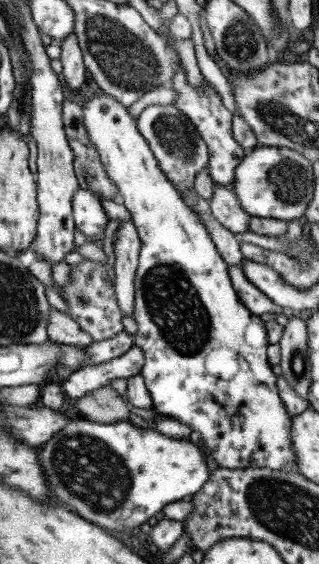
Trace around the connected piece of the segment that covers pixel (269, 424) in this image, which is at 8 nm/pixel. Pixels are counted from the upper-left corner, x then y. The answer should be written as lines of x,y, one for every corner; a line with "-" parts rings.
100,90
99,93
94,93
93,97
84,103
83,110
85,113
85,124
90,134
90,141
96,145
98,153
100,153
101,163
108,173
108,176
118,186
121,195
125,201
125,207
129,211
132,221
139,231
141,237
141,252
139,255
139,268
137,269
137,277
135,279
135,311
133,317
137,322
137,333
135,335
135,343
145,351
145,366
142,368
141,374
144,376
146,385
153,397
152,410
162,416
170,416
184,425
190,425
192,429
199,431
201,442
210,458
221,468
230,469
248,469
248,468
264,468
282,470
286,473
301,473
297,451
294,449
292,435
293,417
281,396
281,389
278,387
279,376
272,371
272,365
268,361
268,329
266,329
266,318
255,314
241,300
240,294
233,287
233,279
229,272
229,263
222,257
218,251
217,245
214,243
213,236
208,229
205,228
201,218
194,212
183,194
178,192
174,183
166,176
162,170
161,163
155,157
149,142
142,135
138,127
137,119
128,113
128,105
120,103
111,95

